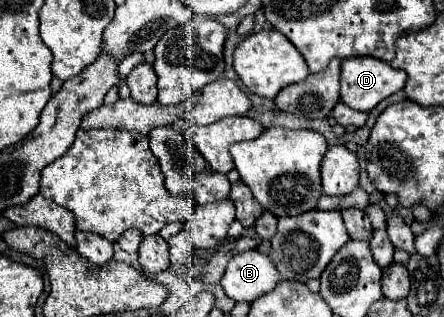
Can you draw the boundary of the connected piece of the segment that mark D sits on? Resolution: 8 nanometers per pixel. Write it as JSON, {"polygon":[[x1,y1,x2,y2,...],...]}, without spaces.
{"polygon":[[350,57,342,61,342,73,340,73,340,99,356,109,356,111,364,111,368,113,370,109,374,109,382,99,390,97,392,93,400,91,406,83,406,73,400,69,390,67,384,61,378,61,376,57]]}

